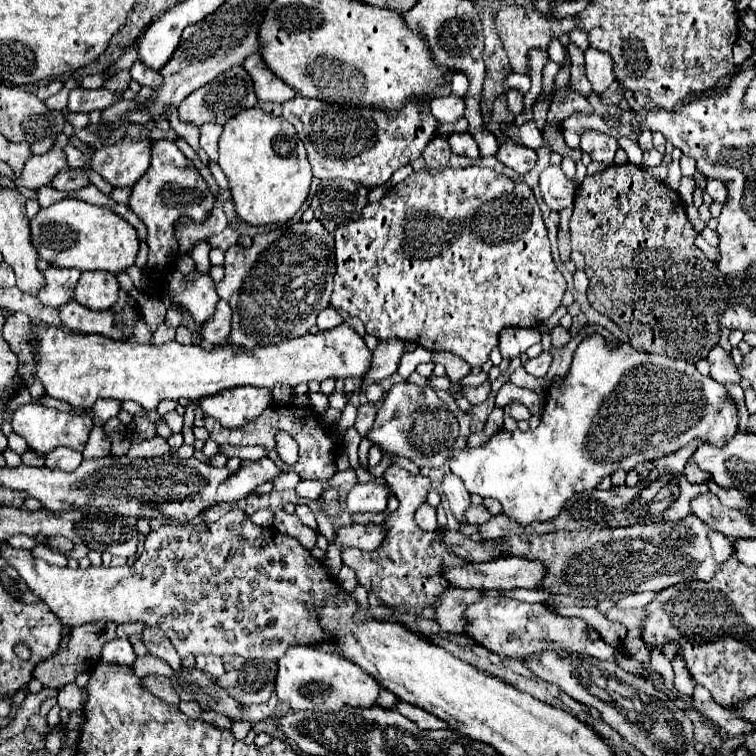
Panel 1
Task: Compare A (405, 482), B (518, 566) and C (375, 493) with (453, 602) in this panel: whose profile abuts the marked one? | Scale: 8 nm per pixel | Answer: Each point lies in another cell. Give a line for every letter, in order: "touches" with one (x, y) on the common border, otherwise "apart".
A: touches (440, 598)
B: touches (467, 588)
C: apart

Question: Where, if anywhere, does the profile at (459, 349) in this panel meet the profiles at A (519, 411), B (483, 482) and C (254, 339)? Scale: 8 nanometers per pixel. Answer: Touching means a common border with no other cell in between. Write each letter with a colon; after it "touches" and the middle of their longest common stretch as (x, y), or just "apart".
A: apart
B: apart
C: touches (334, 269)

